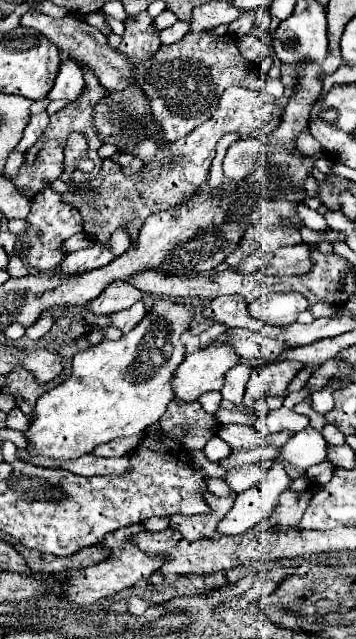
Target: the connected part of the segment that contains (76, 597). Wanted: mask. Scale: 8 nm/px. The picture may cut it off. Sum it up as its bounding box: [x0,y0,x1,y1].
[64,524,164,606]

